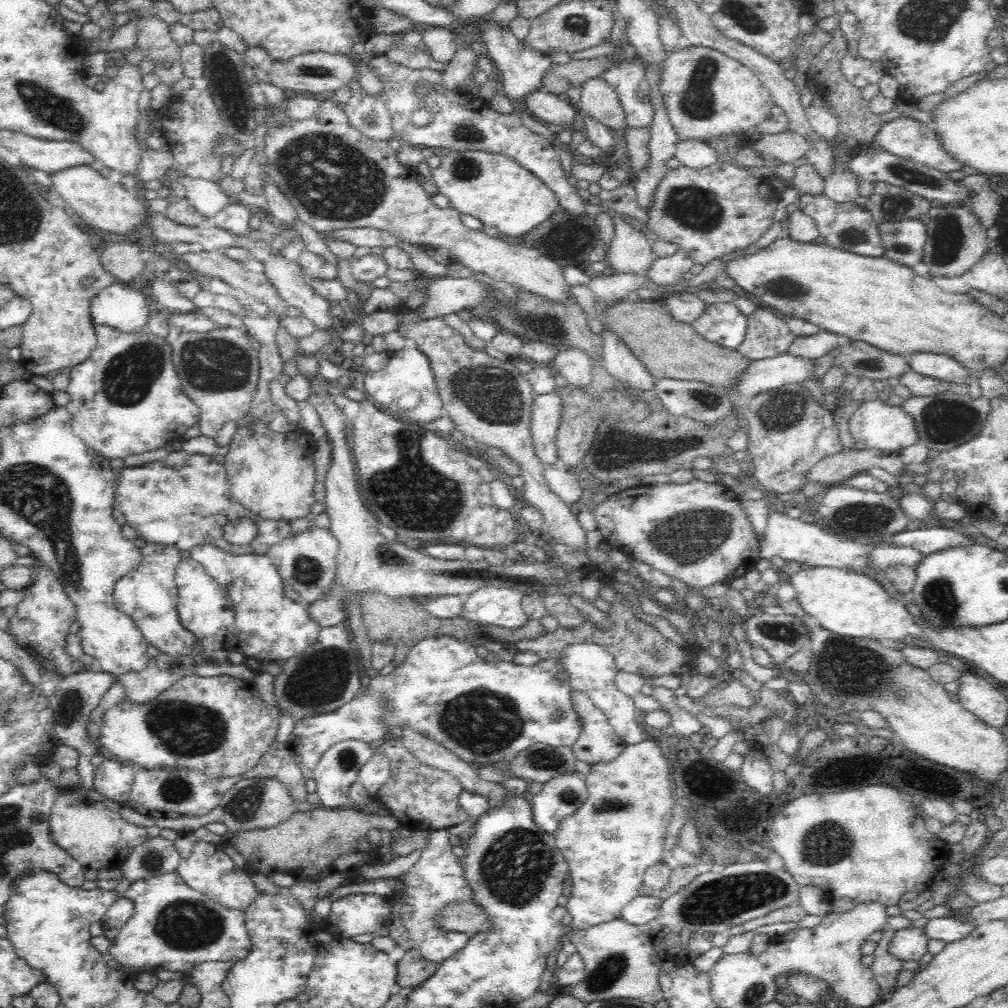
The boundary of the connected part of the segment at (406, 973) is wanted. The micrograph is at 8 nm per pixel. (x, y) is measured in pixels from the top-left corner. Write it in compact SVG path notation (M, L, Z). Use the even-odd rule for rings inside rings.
M414 948L408 950L406 955L397 962L398 986L418 988L436 972L438 967L438 963L426 960L418 950Z

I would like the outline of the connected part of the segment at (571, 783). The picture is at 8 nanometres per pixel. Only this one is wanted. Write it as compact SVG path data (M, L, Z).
M562 774L544 784L542 790L532 796L532 813L538 829L554 835L562 820L574 816L588 798L584 777L577 774Z

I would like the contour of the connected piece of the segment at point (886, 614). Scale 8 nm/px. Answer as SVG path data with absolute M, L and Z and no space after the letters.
M815 566L788 580L796 590L797 602L804 612L816 618L818 624L831 633L881 642L898 642L910 635L908 626L914 624L910 611L872 575L848 568Z

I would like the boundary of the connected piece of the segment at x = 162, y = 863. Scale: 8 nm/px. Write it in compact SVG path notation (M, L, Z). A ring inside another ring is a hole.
M162 837L149 839L135 848L123 862L121 868L126 879L139 882L157 878L164 874L177 873L180 855L174 843Z

